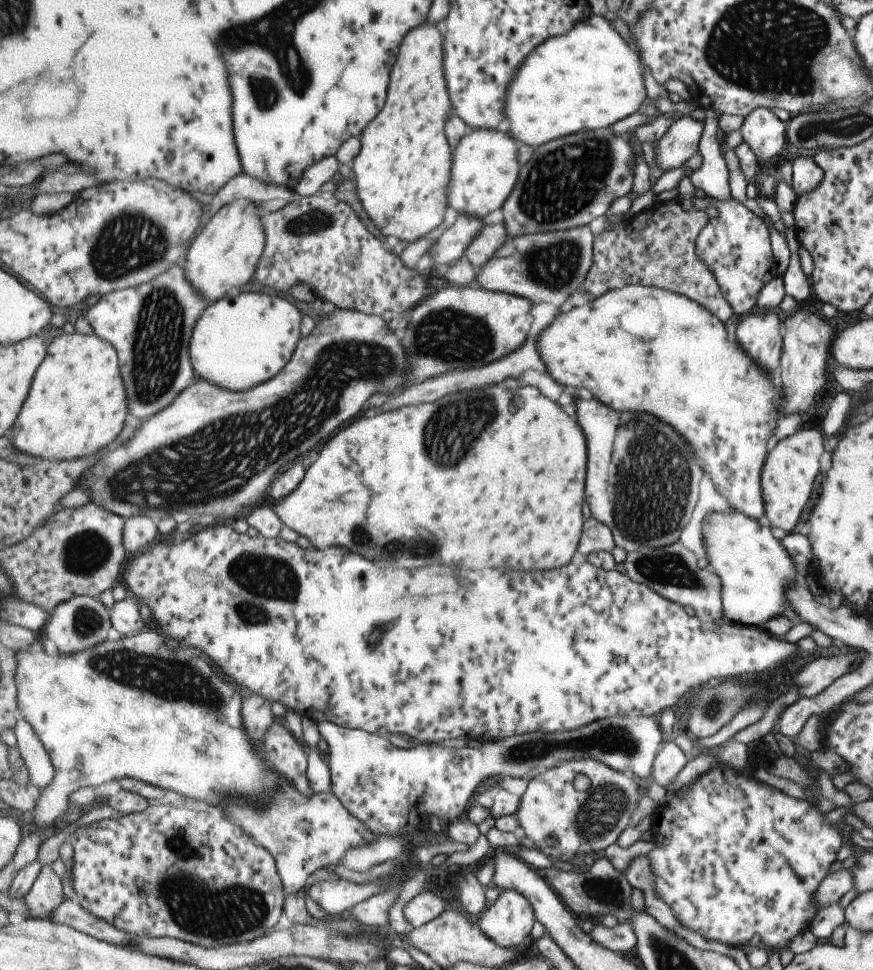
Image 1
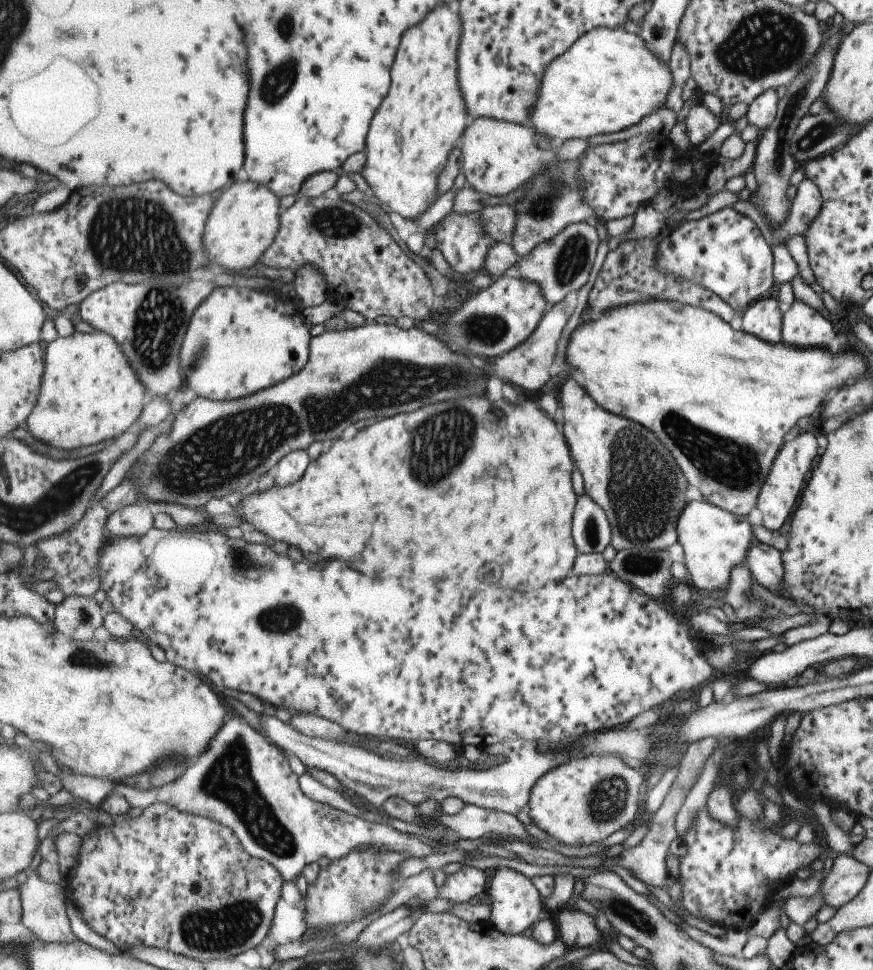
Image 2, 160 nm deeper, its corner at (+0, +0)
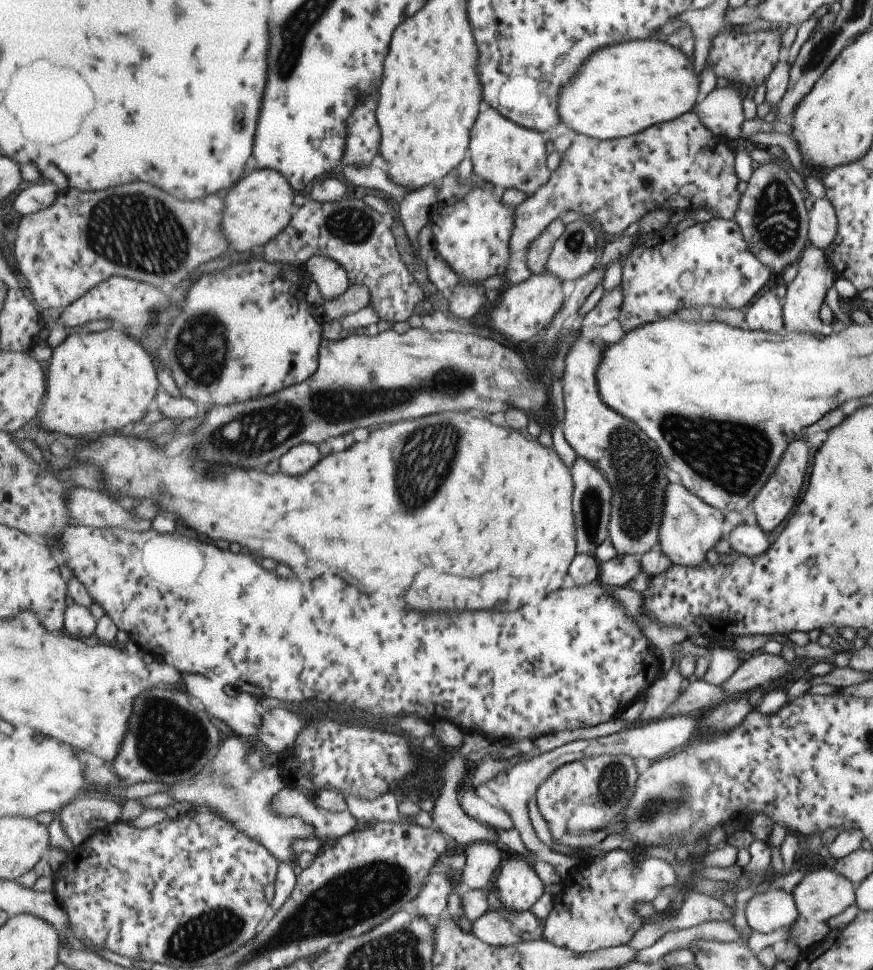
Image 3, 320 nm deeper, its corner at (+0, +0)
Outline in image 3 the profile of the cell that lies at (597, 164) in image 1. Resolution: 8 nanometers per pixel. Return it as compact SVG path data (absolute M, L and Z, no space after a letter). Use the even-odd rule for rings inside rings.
M564 218L557 219L538 236L538 239L526 252L525 261L535 275L542 275L547 272L547 263L551 253L566 230L567 224L564 222Z

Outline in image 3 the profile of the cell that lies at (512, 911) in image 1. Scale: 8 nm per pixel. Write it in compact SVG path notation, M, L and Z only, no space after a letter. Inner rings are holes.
M509 859L500 868L494 886L508 911L531 911L543 896L545 883L536 871L532 859Z

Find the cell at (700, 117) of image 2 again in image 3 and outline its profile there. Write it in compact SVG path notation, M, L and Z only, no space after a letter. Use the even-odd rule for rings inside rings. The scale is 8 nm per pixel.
M735 85L715 86L700 102L694 105L695 113L705 128L727 141L738 140L741 134L744 93Z

